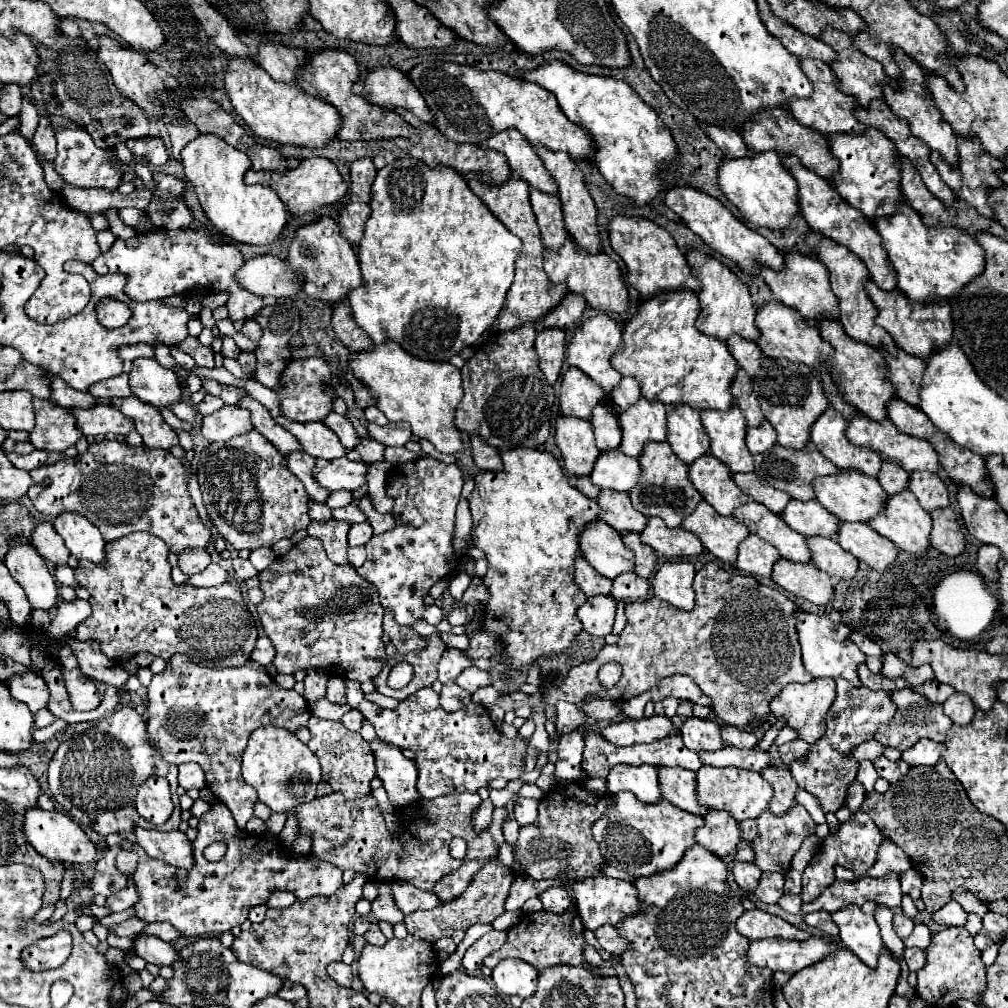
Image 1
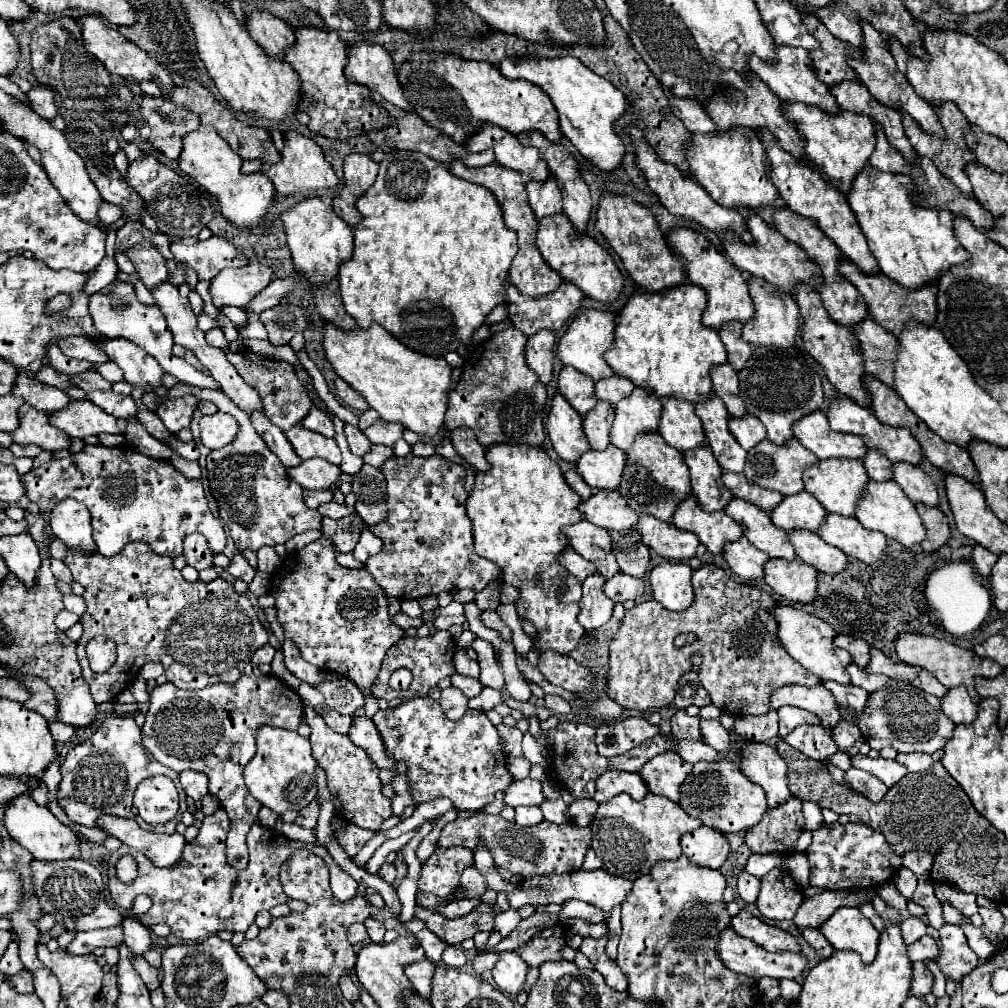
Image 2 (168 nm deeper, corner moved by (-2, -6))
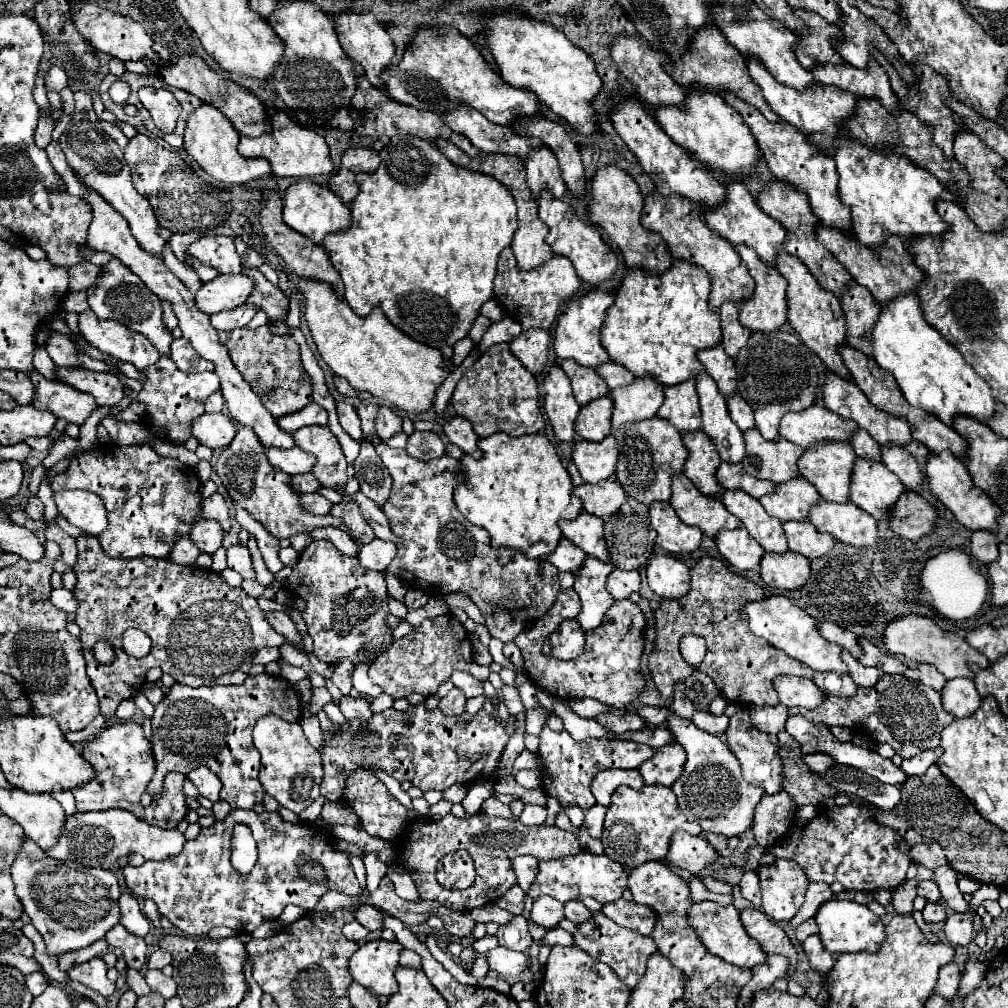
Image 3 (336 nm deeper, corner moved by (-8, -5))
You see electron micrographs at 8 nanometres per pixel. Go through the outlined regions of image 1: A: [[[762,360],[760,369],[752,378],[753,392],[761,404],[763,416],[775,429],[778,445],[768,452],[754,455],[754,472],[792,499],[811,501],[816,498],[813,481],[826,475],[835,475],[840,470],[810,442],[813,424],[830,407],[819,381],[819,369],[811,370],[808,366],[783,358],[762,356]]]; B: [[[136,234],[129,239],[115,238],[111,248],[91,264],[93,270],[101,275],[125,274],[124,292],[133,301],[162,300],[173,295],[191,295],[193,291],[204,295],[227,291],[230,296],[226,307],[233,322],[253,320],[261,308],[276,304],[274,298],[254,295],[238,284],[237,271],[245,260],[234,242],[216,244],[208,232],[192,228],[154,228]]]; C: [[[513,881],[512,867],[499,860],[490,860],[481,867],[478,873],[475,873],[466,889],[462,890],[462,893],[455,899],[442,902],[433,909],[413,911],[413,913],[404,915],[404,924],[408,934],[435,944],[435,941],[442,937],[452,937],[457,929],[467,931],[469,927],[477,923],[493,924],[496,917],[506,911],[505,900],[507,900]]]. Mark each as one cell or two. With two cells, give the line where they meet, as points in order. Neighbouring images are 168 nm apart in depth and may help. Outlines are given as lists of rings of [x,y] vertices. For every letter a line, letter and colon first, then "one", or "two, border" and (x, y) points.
A: two, border (778, 445), (797, 449), (808, 444), (810, 445)
B: one
C: one

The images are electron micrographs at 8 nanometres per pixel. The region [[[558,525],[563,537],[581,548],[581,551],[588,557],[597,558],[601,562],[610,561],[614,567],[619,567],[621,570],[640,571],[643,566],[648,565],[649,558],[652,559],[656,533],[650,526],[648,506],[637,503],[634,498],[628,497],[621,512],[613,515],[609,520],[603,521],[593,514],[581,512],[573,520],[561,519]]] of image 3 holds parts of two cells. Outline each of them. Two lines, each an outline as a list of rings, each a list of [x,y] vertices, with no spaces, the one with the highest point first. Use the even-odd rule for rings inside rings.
[[[628,497],[621,512],[604,521],[604,537],[609,549],[610,562],[614,564],[614,567],[626,571],[640,571],[643,566],[646,567],[650,561],[649,558],[652,559],[651,554],[653,554],[656,538],[648,518],[648,506]]]
[[[581,512],[573,520],[561,519],[558,522],[563,537],[581,548],[588,557],[601,562],[609,562],[610,555],[604,537],[604,521],[593,514]]]

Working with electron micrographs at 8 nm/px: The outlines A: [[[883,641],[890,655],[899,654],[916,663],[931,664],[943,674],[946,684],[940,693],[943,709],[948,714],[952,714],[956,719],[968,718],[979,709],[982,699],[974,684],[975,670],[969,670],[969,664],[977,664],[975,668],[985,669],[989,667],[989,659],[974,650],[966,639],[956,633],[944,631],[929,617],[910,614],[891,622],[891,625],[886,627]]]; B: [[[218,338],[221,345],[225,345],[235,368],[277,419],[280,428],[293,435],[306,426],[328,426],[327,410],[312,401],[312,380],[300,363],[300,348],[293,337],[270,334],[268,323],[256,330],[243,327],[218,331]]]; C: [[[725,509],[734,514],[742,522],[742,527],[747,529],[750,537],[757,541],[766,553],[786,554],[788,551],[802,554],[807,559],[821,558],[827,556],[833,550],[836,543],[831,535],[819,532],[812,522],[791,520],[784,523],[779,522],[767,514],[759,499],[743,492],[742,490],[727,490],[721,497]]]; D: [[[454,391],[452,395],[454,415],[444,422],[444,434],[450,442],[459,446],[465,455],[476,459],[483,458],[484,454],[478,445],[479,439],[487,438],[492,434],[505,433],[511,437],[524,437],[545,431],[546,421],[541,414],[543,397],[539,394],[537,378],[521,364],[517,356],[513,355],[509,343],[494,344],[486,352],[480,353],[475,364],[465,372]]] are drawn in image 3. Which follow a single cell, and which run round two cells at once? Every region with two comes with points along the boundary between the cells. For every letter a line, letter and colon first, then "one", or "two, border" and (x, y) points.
A: two, border (973, 680), (969, 677), (957, 676), (946, 681)
B: two, border (312, 401), (299, 411), (289, 413), (277, 419)
C: two, border (783, 523), (782, 527), (789, 550)
D: two, border (454, 415), (464, 417), (471, 424), (472, 429), (479, 438)

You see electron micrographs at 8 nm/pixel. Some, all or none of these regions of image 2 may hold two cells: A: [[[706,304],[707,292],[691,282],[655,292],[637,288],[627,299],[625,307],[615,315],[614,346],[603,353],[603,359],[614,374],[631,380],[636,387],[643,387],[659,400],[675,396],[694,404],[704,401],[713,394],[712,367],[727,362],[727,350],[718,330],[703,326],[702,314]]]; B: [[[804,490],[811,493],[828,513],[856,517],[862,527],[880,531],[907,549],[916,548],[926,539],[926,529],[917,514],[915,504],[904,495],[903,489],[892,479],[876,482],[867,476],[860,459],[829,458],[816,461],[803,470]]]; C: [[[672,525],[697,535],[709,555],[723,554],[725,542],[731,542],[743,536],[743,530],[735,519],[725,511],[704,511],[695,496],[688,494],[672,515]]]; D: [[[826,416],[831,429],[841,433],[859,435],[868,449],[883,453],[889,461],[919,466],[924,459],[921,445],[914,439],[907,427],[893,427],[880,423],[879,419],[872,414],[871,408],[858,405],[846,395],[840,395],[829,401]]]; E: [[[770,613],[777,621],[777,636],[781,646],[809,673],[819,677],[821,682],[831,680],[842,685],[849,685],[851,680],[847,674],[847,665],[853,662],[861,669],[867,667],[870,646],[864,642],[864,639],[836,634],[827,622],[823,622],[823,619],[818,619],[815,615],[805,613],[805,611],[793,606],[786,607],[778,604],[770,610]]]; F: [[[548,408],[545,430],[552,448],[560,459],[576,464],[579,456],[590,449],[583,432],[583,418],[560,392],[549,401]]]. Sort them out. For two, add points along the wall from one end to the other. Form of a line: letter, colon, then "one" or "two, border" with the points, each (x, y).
A: one
B: two, border (868, 478), (865, 488), (854, 508), (854, 516)
C: one
D: one
E: two, border (836, 634), (833, 637), (833, 643), (844, 648), (849, 653), (852, 661)
F: one

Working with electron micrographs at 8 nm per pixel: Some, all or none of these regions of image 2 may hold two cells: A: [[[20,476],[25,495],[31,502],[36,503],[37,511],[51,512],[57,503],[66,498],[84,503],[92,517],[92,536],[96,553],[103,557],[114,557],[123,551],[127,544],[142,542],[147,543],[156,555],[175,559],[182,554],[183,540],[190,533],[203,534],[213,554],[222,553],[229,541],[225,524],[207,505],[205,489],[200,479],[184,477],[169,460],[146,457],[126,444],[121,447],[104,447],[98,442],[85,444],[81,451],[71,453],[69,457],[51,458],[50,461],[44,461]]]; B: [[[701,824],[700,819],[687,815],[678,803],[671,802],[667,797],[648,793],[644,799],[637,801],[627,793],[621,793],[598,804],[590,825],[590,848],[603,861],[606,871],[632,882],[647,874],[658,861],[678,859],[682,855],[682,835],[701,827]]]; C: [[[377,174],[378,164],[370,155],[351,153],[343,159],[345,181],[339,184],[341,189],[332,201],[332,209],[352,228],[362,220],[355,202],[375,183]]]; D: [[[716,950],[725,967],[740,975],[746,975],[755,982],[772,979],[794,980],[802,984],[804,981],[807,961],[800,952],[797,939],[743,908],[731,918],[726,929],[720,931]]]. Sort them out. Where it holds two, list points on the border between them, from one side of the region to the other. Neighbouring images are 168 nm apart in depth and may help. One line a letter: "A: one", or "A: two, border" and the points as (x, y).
A: one
B: one
C: one
D: two, border (730, 923), (737, 933), (769, 951), (800, 952)

